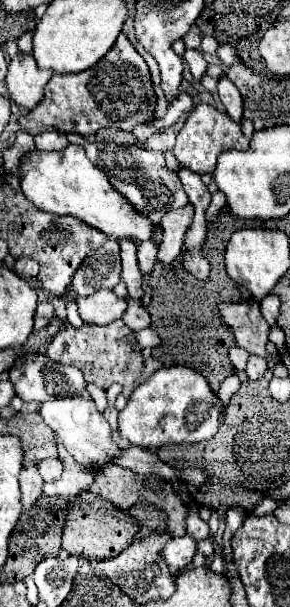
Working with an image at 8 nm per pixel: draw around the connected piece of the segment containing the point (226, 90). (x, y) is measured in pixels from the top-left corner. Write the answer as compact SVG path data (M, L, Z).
M227 75L219 79L217 91L219 91L221 103L223 103L225 109L227 109L227 115L229 115L233 121L241 121L241 115L243 115L243 99L241 99L241 95L239 95L239 89L233 85L233 81L231 81Z

